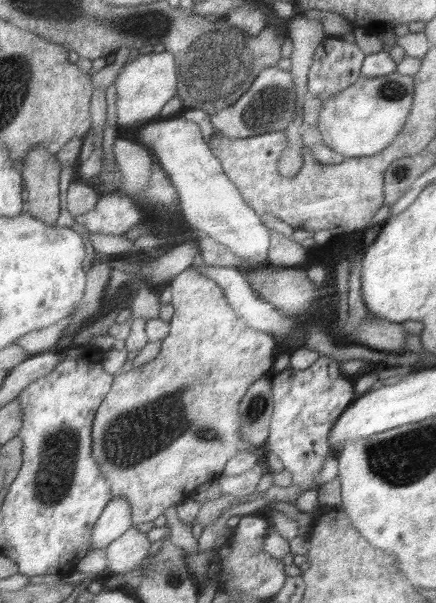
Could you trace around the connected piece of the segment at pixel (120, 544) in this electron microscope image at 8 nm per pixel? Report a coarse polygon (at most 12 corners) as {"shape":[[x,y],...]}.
{"shape":[[135,525],[107,545],[107,571],[122,575],[144,566],[146,534]]}

